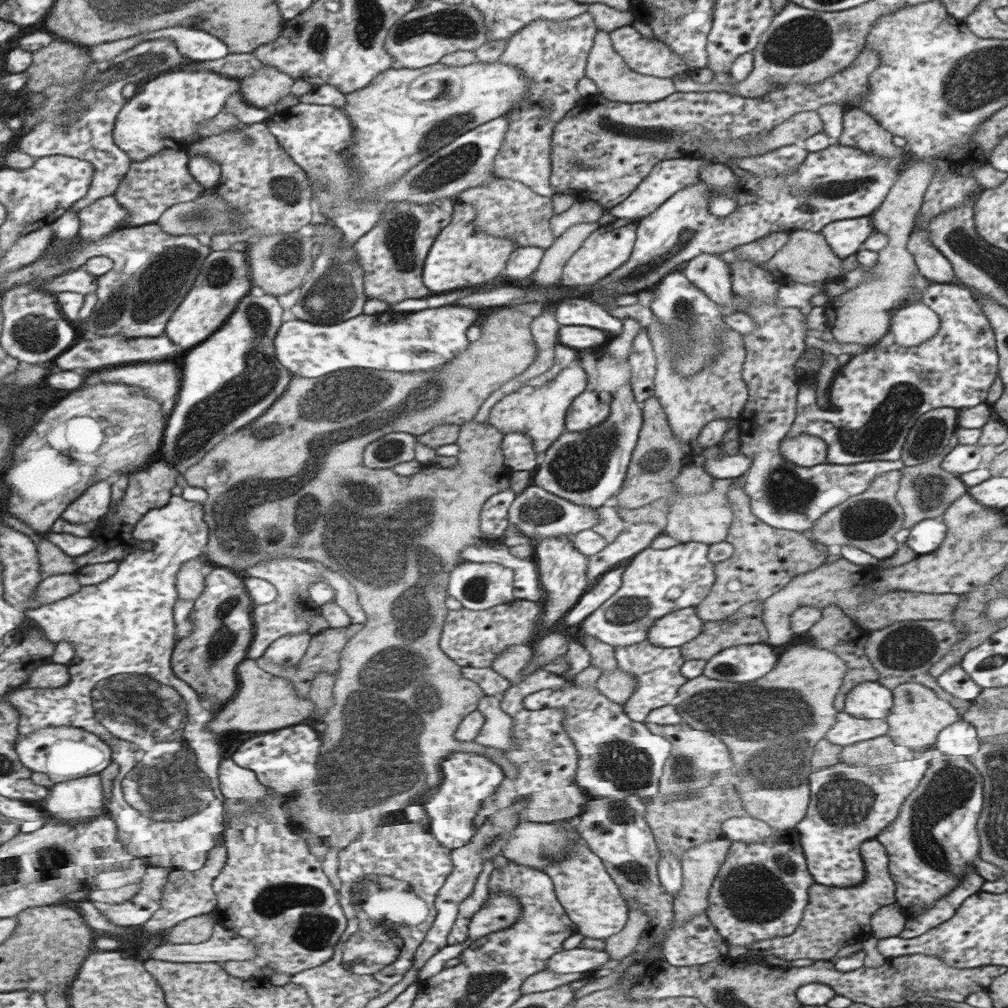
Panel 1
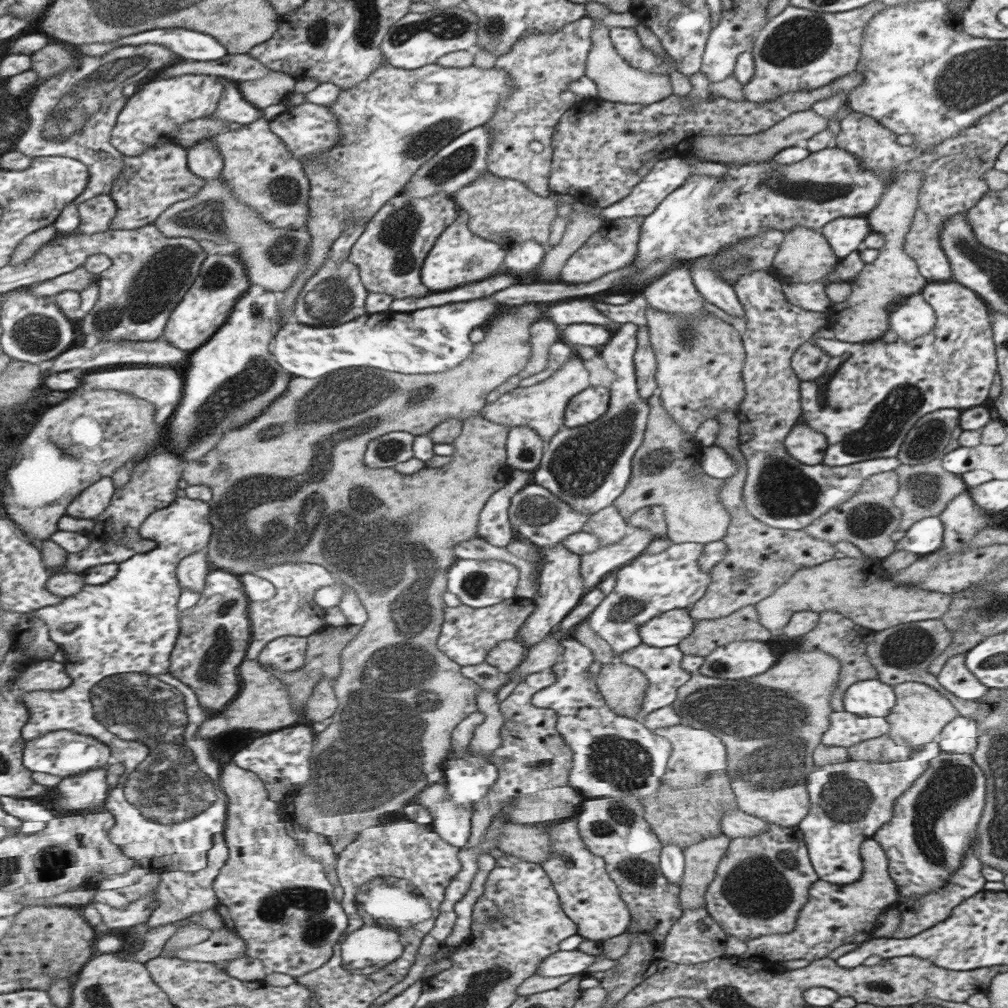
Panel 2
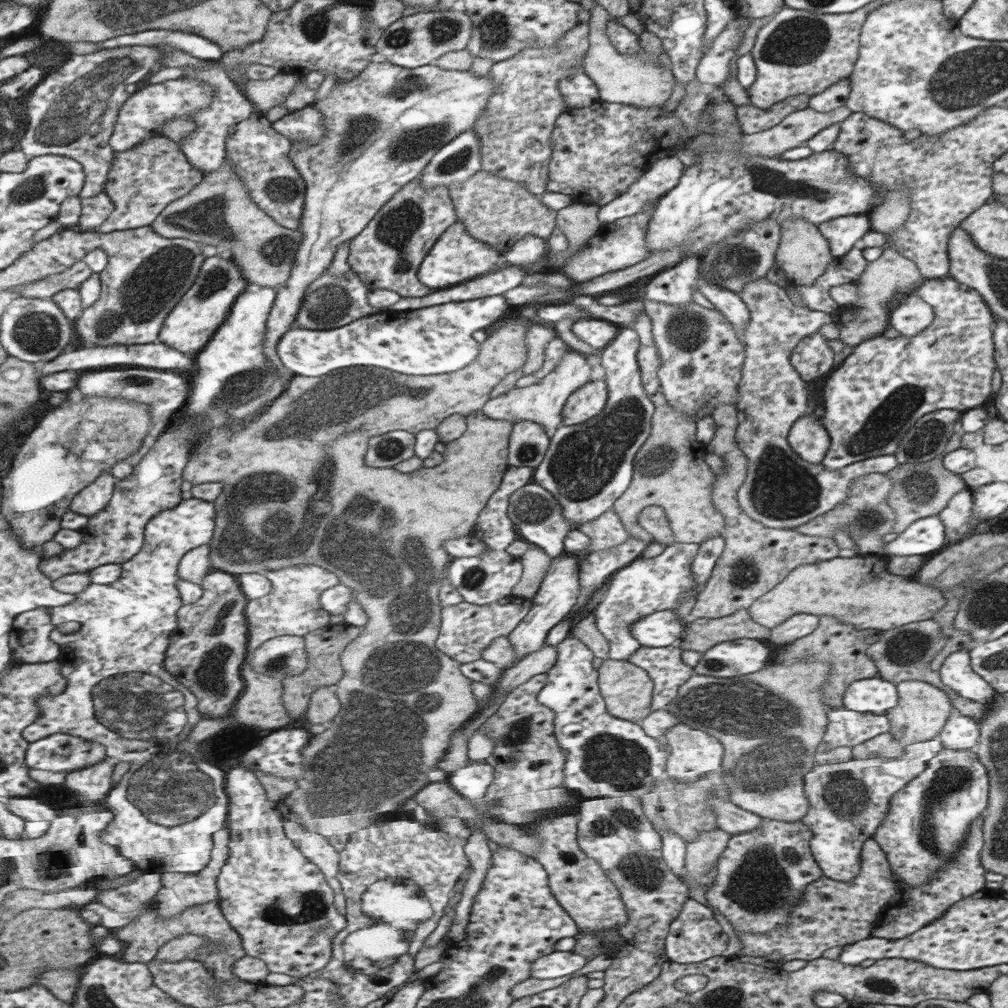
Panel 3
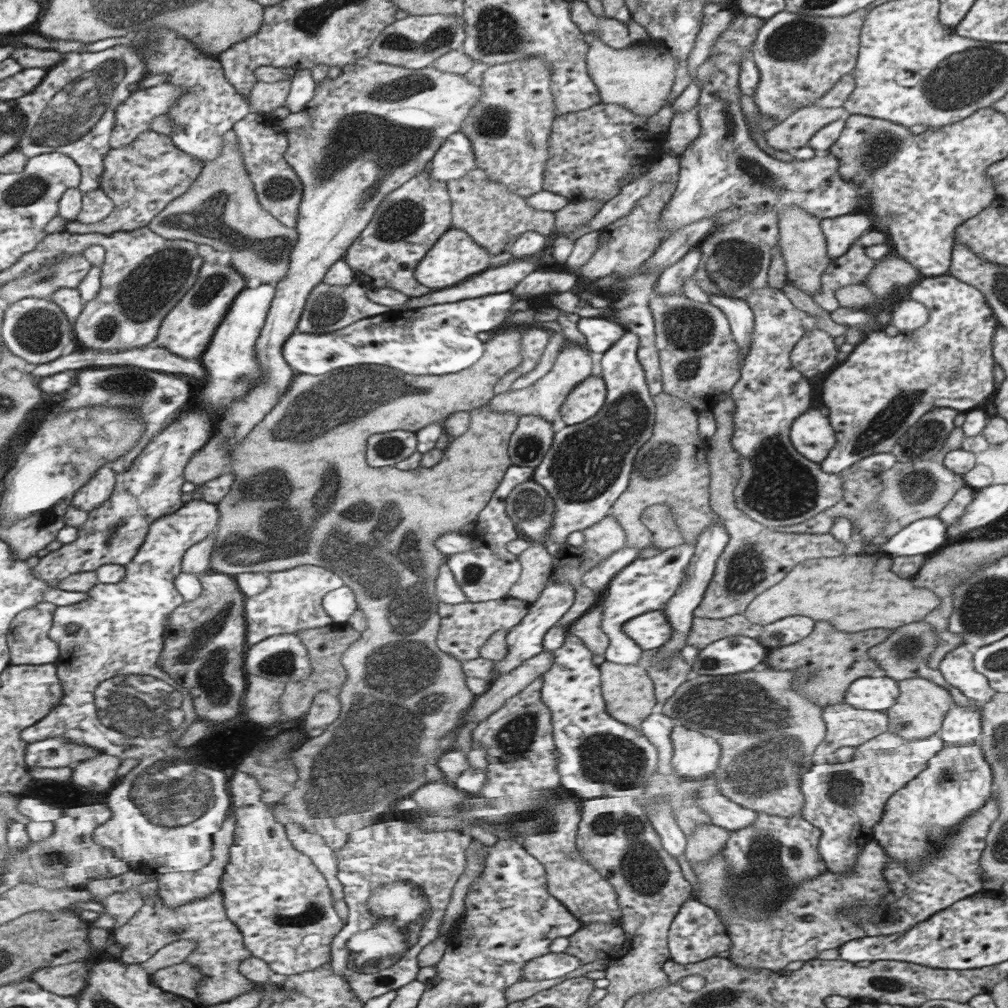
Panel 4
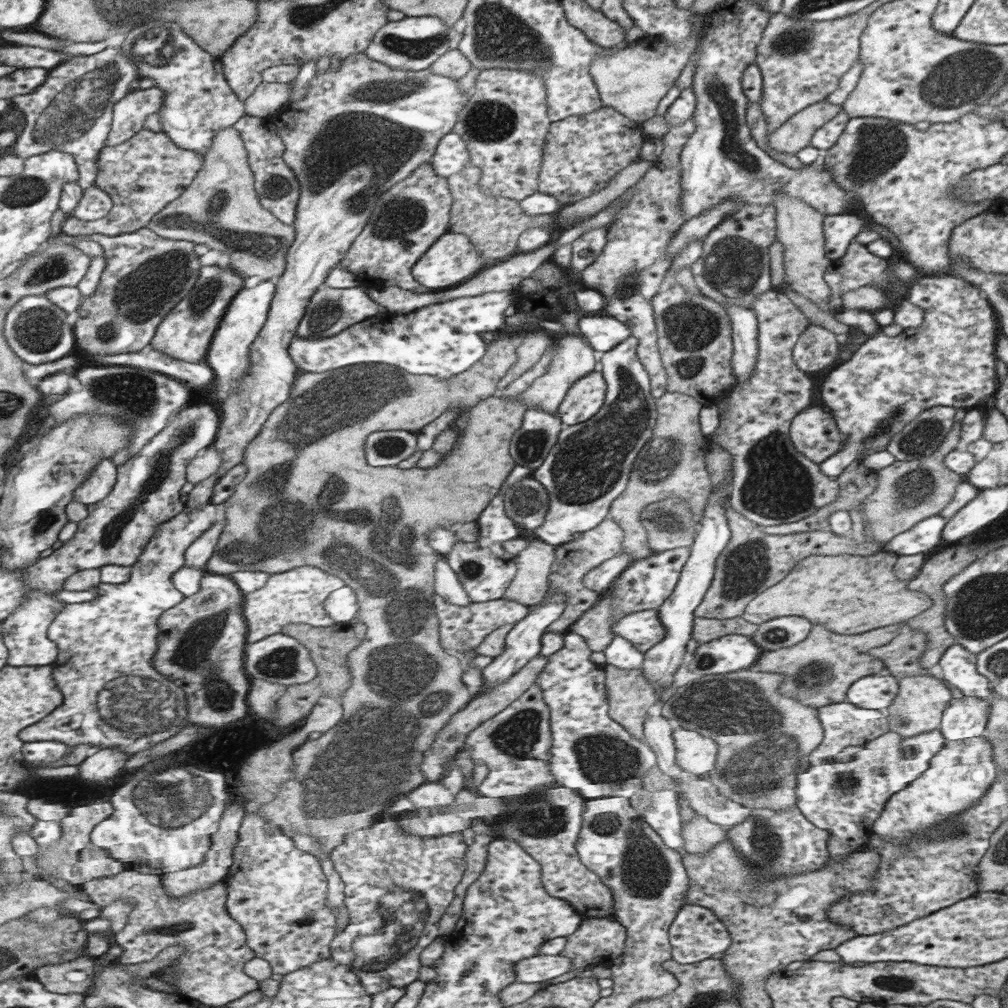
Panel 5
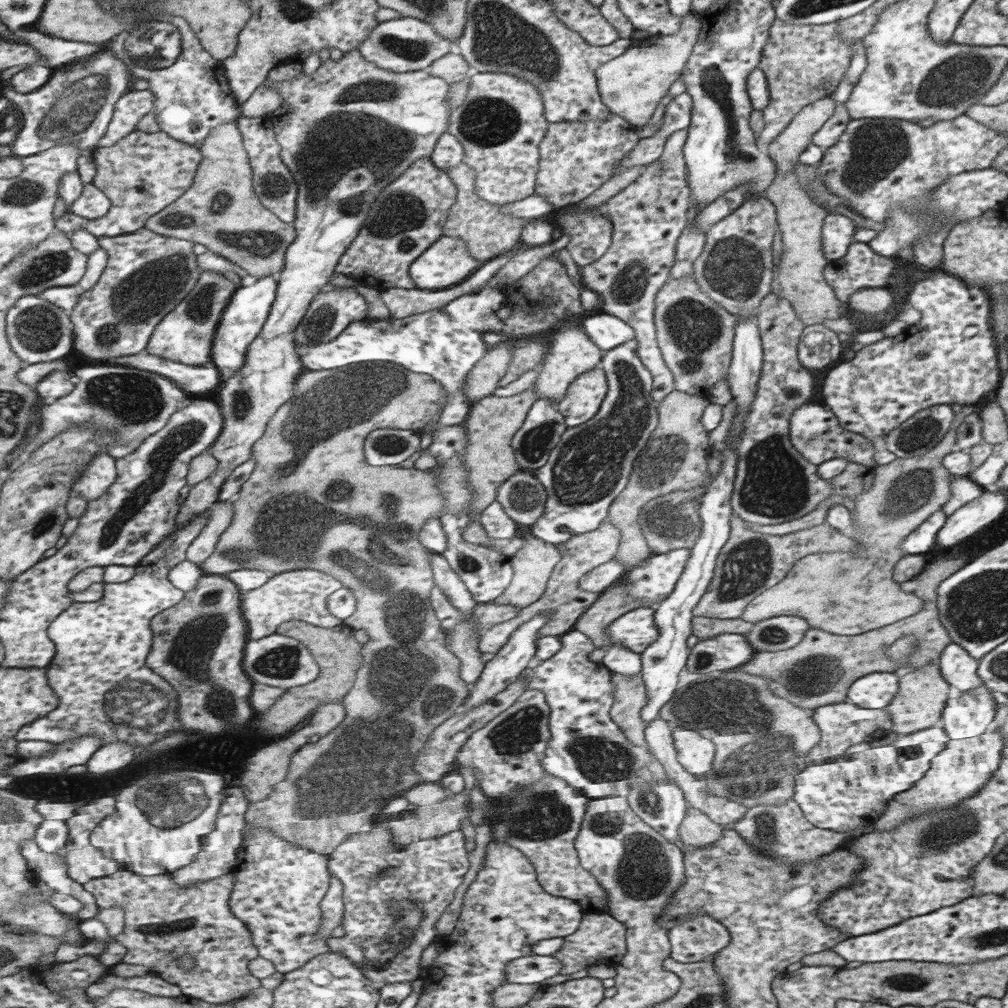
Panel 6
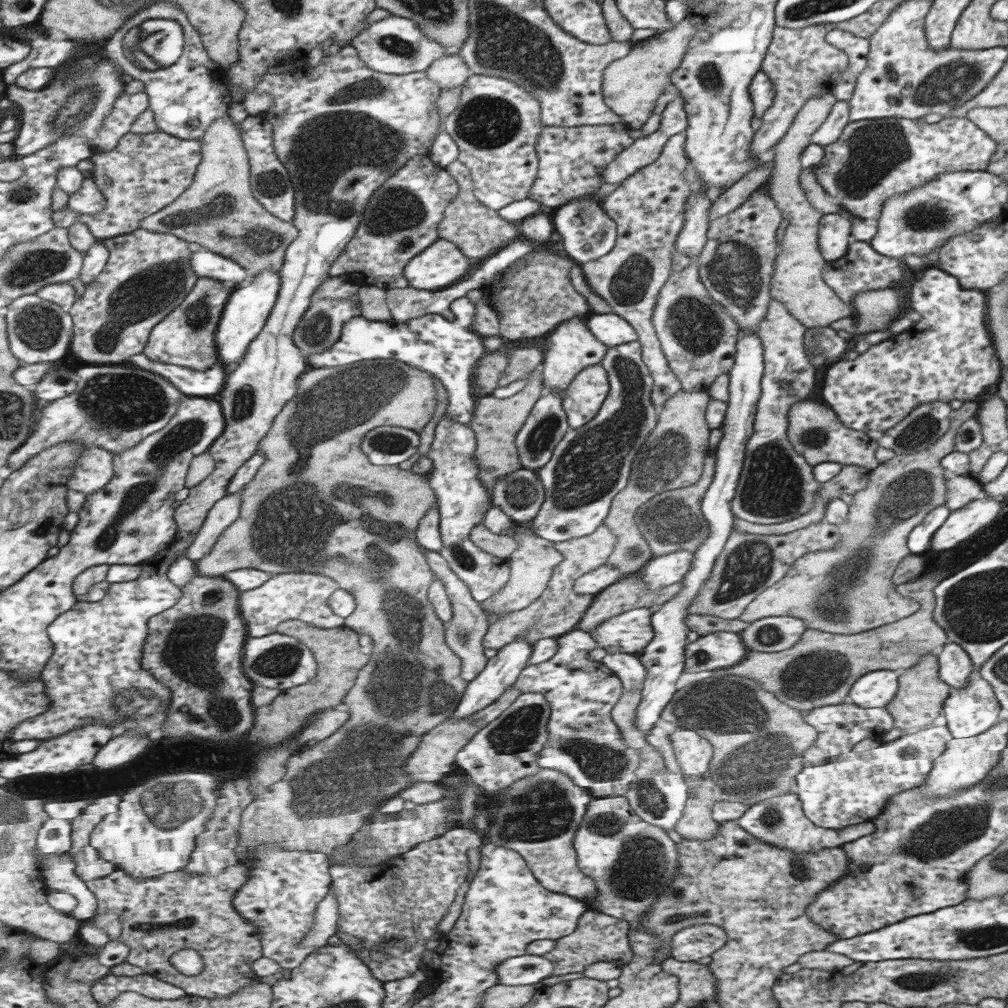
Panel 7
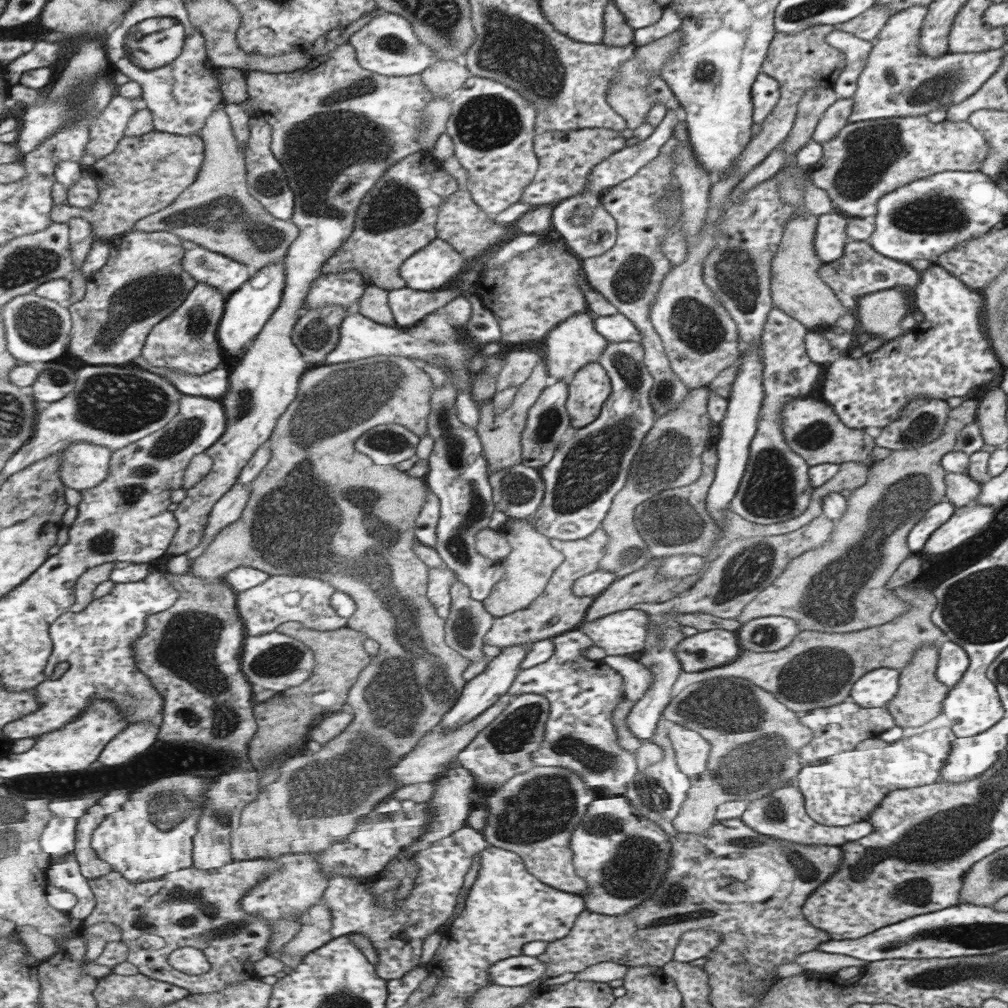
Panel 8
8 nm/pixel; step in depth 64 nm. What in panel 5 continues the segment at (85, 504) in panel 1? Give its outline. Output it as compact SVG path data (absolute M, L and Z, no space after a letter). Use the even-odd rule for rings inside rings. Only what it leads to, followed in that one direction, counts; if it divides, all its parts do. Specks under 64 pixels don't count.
M103 460L103 464L99 464L93 476L75 492L75 502L91 506L107 500L107 496L117 486L117 480L119 480L119 468L113 464L113 460Z

